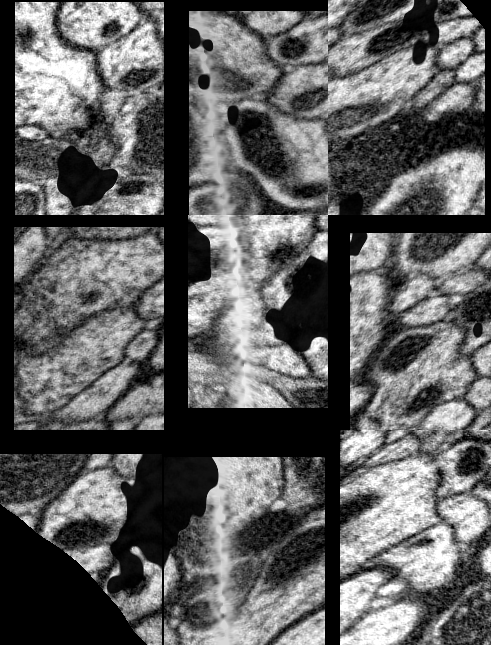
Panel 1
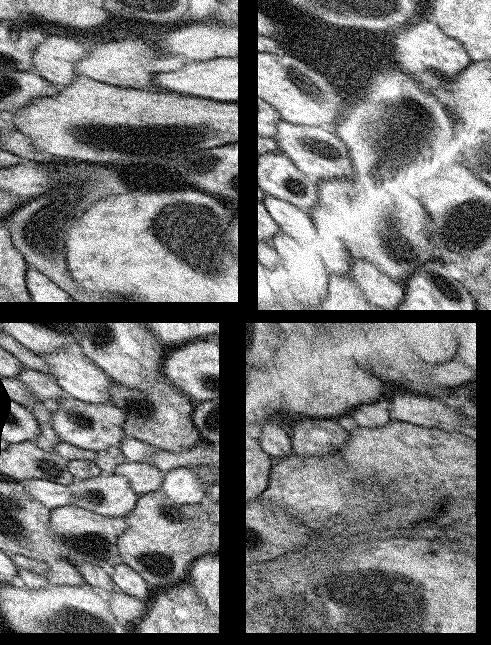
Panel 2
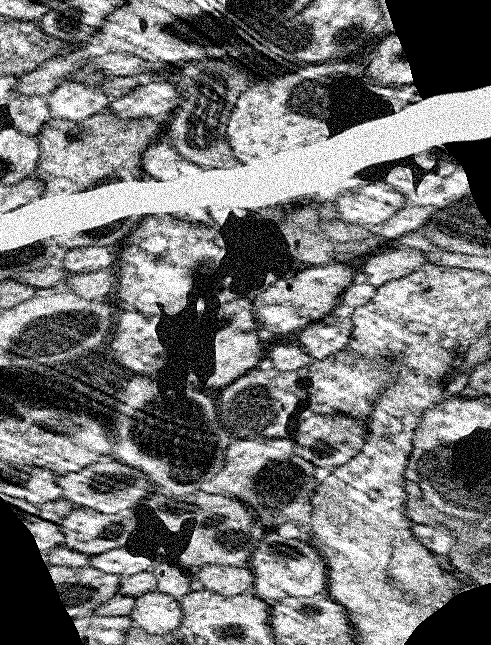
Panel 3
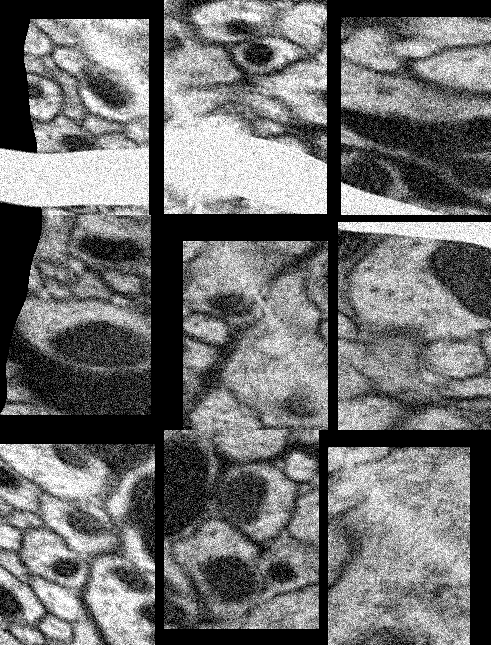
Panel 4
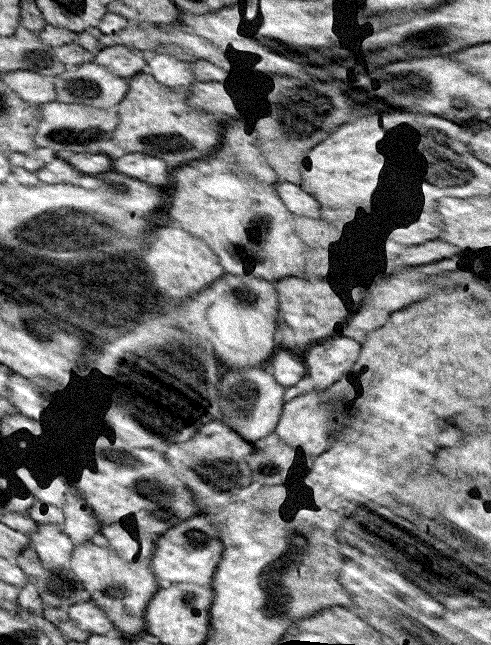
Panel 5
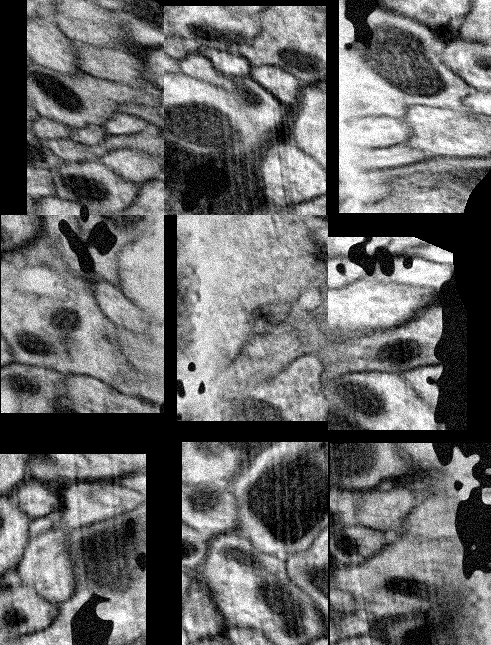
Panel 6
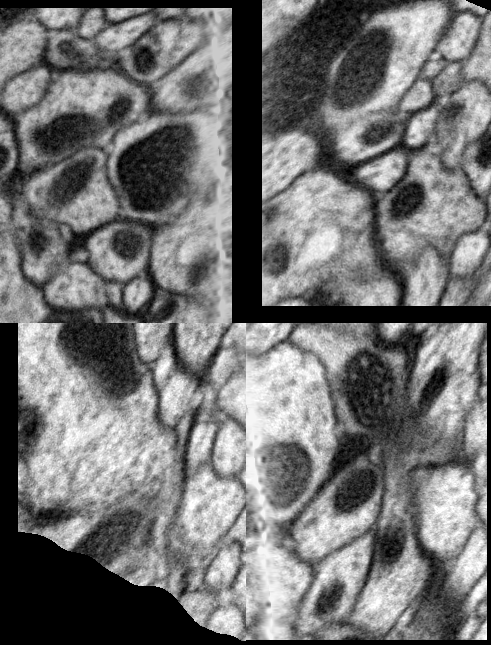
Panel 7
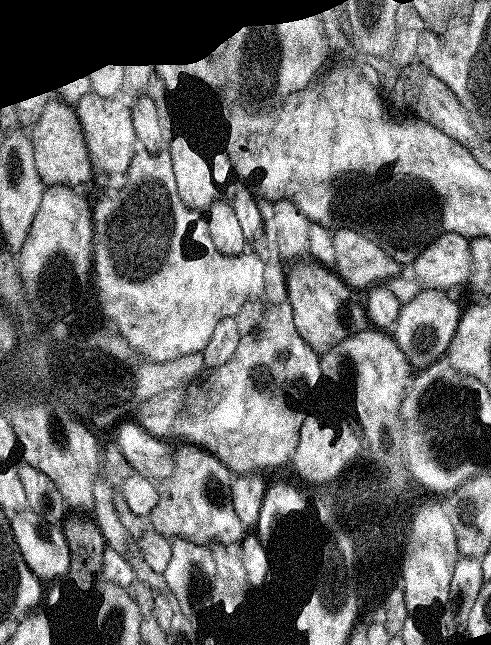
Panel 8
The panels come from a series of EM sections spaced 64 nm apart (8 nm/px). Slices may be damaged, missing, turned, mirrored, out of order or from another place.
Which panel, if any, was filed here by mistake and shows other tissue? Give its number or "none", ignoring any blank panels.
none

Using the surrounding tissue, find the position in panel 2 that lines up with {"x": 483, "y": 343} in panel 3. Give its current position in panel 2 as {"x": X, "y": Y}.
{"x": 469, "y": 511}

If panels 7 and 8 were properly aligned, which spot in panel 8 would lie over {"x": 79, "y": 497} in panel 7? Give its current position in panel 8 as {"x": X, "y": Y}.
{"x": 313, "y": 102}

